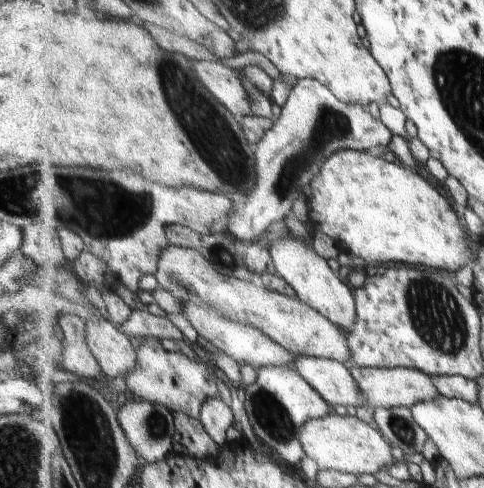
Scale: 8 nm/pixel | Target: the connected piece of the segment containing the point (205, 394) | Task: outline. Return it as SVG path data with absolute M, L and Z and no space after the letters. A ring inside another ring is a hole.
M153 336L136 340L140 345L139 362L135 372L125 376L126 384L132 391L132 397L166 406L172 413L185 413L200 418L203 404L211 398L219 398L219 390L215 379L213 363L202 359L199 362L189 358L182 352L169 352L161 346L160 339Z

